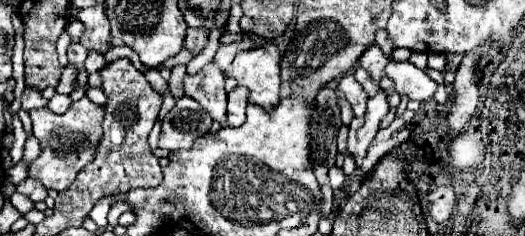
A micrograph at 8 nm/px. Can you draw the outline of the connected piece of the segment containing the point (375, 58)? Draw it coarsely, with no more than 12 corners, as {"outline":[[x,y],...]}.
{"outline":[[378,45],[368,47],[360,65],[374,81],[386,75],[390,59]]}

